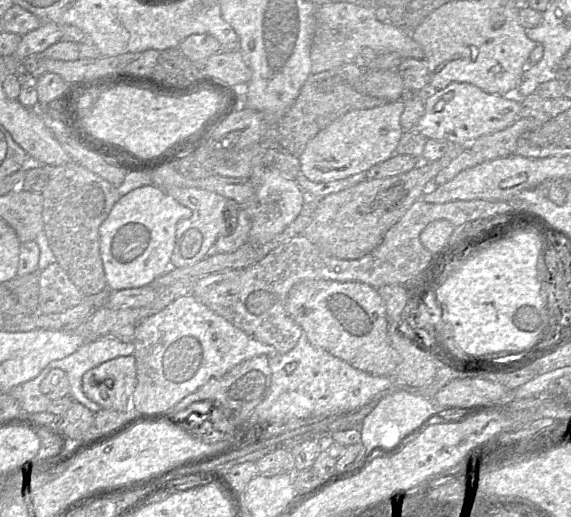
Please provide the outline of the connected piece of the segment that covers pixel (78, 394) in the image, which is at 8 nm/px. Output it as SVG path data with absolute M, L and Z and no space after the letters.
M104 336L91 342L85 342L71 355L54 360L48 364L50 370L63 370L69 380L70 396L83 406L97 413L102 407L87 398L82 389L82 377L88 370L121 356L134 354L133 342L123 342L114 336Z

